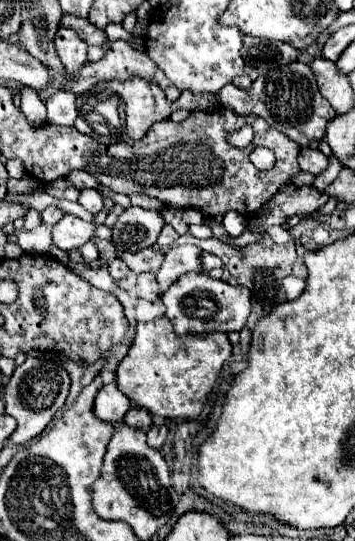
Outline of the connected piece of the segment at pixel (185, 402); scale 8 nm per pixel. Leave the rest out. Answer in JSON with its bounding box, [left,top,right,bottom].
[117,317,231,419]

